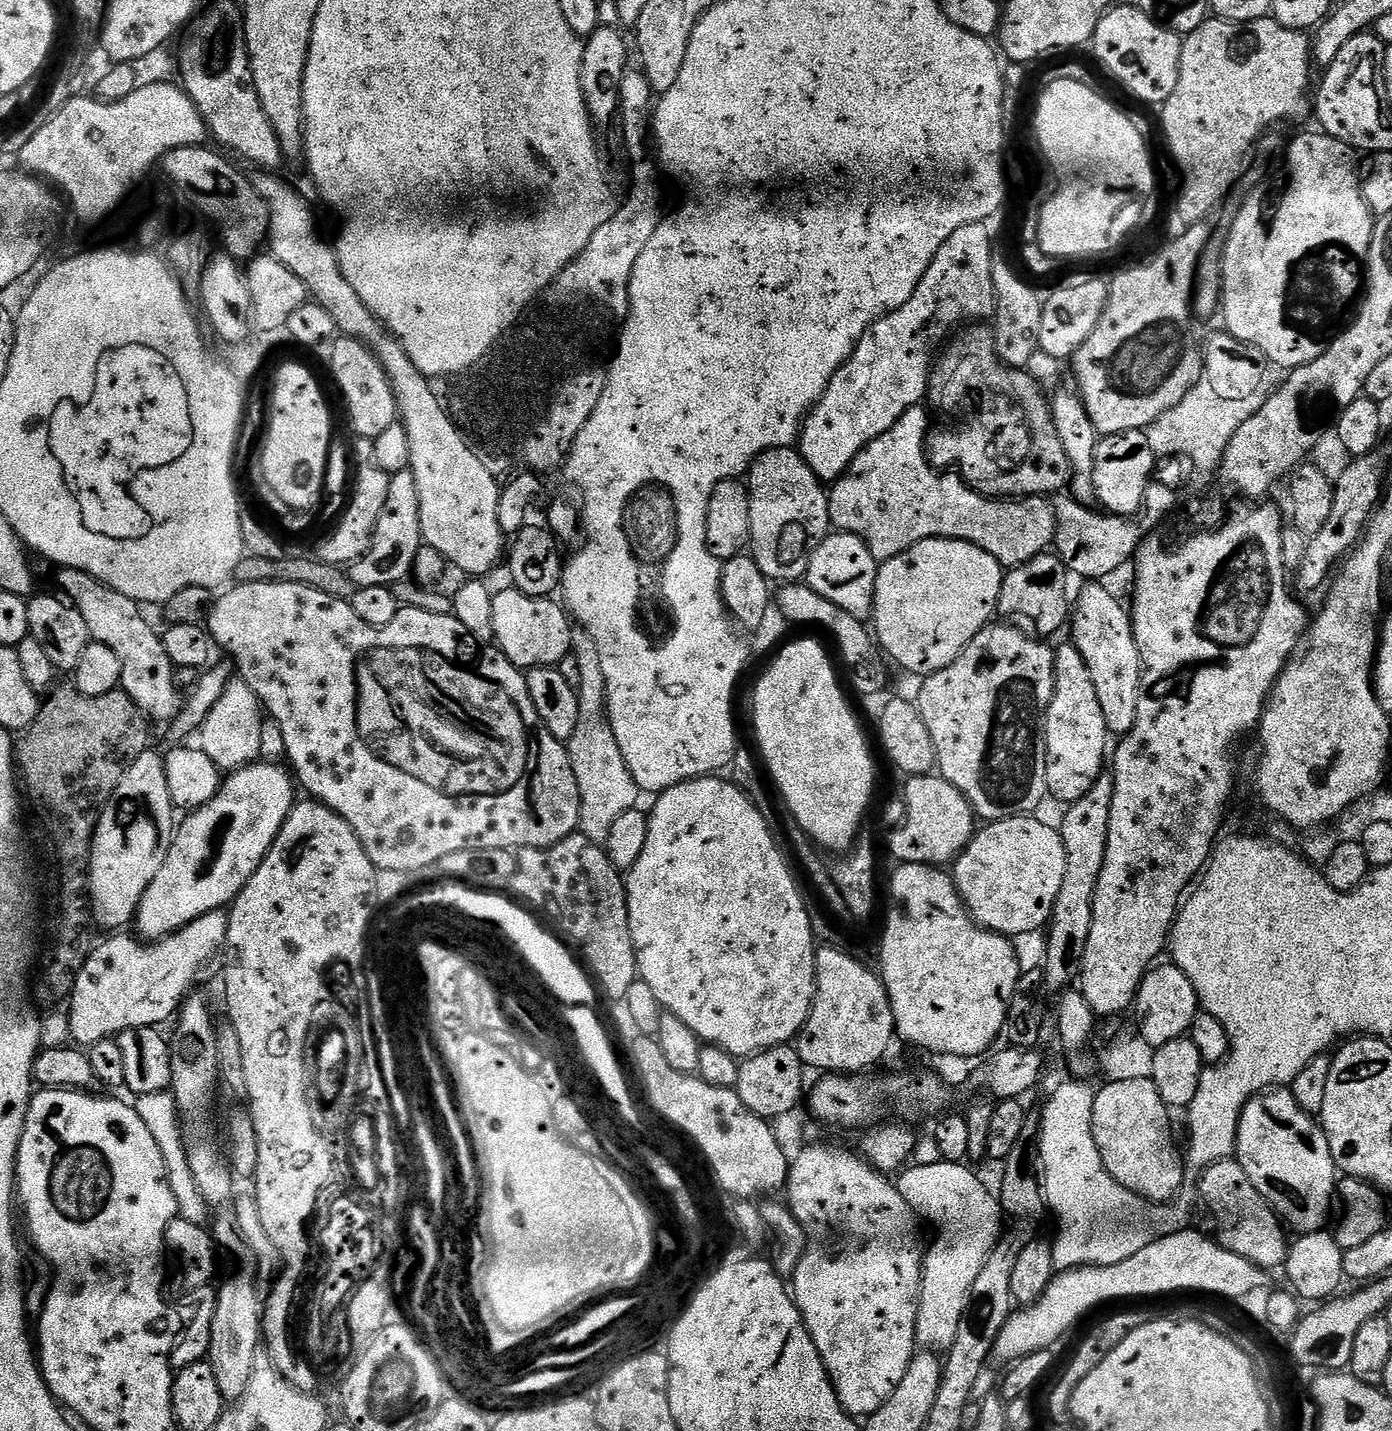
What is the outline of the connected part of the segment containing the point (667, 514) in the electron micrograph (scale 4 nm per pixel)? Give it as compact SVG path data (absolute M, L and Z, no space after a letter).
M643 480L642 483L636 484L636 488L632 488L632 492L628 492L628 500L624 500L624 508L620 508L620 532L628 543L628 554L632 556L638 568L642 566L644 570L656 570L652 566L654 562L669 560L668 556L673 554L675 548L680 548L678 521L676 496L670 494L668 484L664 484L664 480Z

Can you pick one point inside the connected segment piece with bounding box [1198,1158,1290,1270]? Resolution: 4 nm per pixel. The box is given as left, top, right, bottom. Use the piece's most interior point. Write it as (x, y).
(1249, 1227)

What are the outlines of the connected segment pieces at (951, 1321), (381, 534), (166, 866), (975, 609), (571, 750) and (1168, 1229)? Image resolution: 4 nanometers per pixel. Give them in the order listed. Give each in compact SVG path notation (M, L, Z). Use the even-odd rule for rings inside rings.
M935 1162L936 1164L916 1164L905 1167L903 1171L899 1173L898 1179L895 1181L896 1189L902 1194L902 1198L908 1204L908 1207L912 1209L913 1213L917 1217L929 1220L930 1223L936 1224L936 1228L940 1231L940 1245L936 1248L936 1256L929 1255L926 1260L926 1267L924 1269L924 1281L920 1287L920 1305L918 1306L918 1322L916 1323L916 1343L921 1349L924 1350L946 1350L954 1342L954 1334L958 1334L958 1322L964 1320L964 1314L968 1310L968 1299L972 1296L972 1287L974 1286L974 1278L978 1278L980 1273L980 1266L984 1263L984 1259L992 1253L992 1248L996 1245L997 1240L1000 1239L1000 1233L1002 1231L1001 1225L996 1225L992 1220L1000 1220L1002 1213L1000 1211L999 1199L971 1172L967 1163L961 1162L958 1164L950 1164L947 1162ZM980 1212L985 1212L992 1220L984 1220L980 1224Z
M410 470L394 473L388 481L386 504L382 506L382 514L378 514L378 526L374 526L370 546L366 554L359 556L350 566L353 585L356 588L366 586L387 588L409 579L421 546L418 486L414 484L414 474Z
M257 762L229 771L220 781L218 794L201 808L191 809L185 815L188 817L179 821L172 845L166 854L166 862L162 862L162 870L158 870L154 882L146 886L146 894L142 894L142 902L136 911L134 928L137 928L135 931L145 941L161 940L171 932L177 932L179 928L202 918L202 914L227 909L246 886L246 882L250 882L250 878L272 848L274 838L278 838L294 803L293 777L287 767L280 767L284 766L276 762Z
M923 540L910 546L910 550L883 561L879 569L870 617L875 639L883 655L885 652L898 667L913 672L917 678L949 668L962 654L962 650L966 650L972 639L988 627L997 615L1005 569L993 556L986 554L986 550L970 542Z
M578 626L572 629L570 654L578 662L578 682L574 686L578 698L578 726L574 726L574 734L566 742L566 747L574 778L578 778L579 831L586 838L603 842L614 827L614 821L641 803L642 793L626 766L626 758L622 758L622 750L618 750L618 738L614 738L614 730L608 721L604 703L606 682L602 678L602 665L598 663L598 650L594 650L590 634Z
M1072 1078L1069 1081L1069 1084L1062 1085L1045 1102L1044 1113L1039 1113L1038 1116L1044 1203L1050 1216L1052 1212L1056 1228L1060 1231L1056 1236L1056 1244L1051 1245L1054 1266L1057 1270L1114 1266L1118 1262L1126 1262L1126 1258L1134 1258L1134 1254L1146 1250L1146 1246L1150 1246L1150 1242L1158 1242L1158 1238L1185 1231L1189 1227L1188 1208L1181 1202L1154 1204L1143 1200L1113 1178L1098 1154L1098 1146L1092 1133L1092 1111L1097 1085L1088 1084L1092 1082L1084 1078Z

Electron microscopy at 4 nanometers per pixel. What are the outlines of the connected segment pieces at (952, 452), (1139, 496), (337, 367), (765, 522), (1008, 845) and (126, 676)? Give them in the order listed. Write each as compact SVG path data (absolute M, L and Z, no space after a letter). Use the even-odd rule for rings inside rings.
M988 326L965 327L959 333L961 336L957 335L939 353L928 377L926 400L931 411L935 415L937 412L940 416L960 420L957 424L948 424L945 428L938 429L937 432L936 429L929 431L926 441L928 463L937 470L951 470L969 488L983 496L1048 498L1053 494L1063 493L1070 484L1070 469L1066 452L1062 450L1062 438L1058 438L1058 430L1054 430L1049 397L1042 385L1025 369L1012 368L1000 361L1000 356L996 353L996 333L991 327L984 327Z
M1144 430L1103 437L1096 446L1094 470L1092 471L1094 474L1094 490L1099 507L1114 516L1135 517L1144 507L1144 495L1148 489L1148 483L1154 479L1157 467L1158 458L1154 451L1150 450L1149 439L1146 438Z
M341 335L330 344L332 353L328 356L328 364L332 367L332 376L344 395L344 404L348 407L348 420L357 432L357 437L374 441L377 436L385 433L390 424L398 420L396 399L392 384L378 358L361 340L353 336Z
M795 447L775 448L762 453L746 473L750 498L750 555L769 582L800 582L808 575L814 550L829 535L832 519L825 485L810 470Z
M1029 814L985 823L950 868L956 889L977 924L1009 938L1041 931L1047 925L1066 874L1066 846L1059 831L1036 818Z
M60 568L57 573L56 584L61 588L59 591L75 604L78 614L82 614L89 637L95 643L105 644L114 650L122 666L122 691L143 710L145 716L153 721L171 722L180 712L182 692L180 694L180 688L176 685L177 673L166 654L161 633L155 632L148 625L147 618L140 613L141 605L126 598L126 594L118 594L118 590L108 588L101 580L95 580L82 570Z

